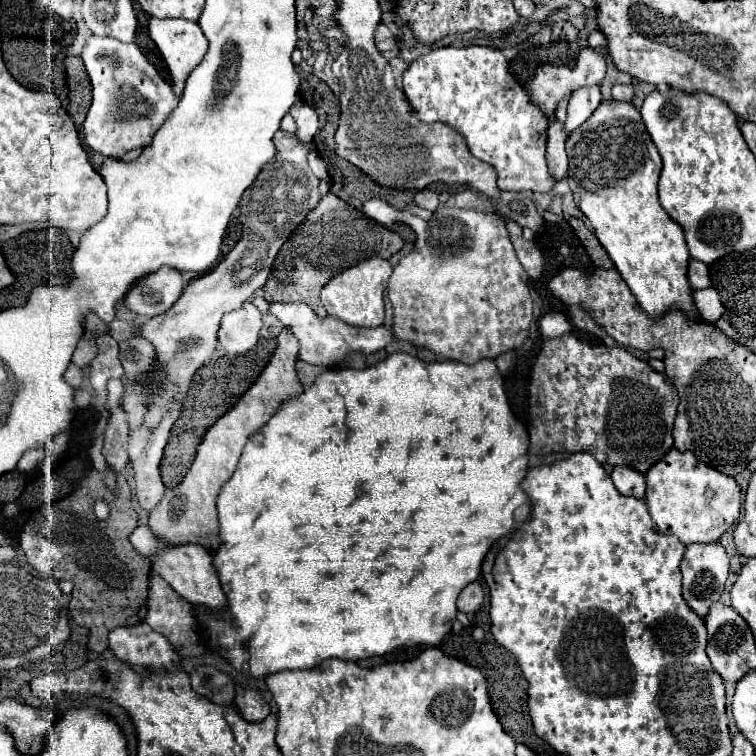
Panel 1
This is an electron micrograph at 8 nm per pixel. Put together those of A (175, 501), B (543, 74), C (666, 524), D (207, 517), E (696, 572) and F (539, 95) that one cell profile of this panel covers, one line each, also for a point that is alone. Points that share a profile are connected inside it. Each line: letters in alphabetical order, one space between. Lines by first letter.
A D
B F
C
E

